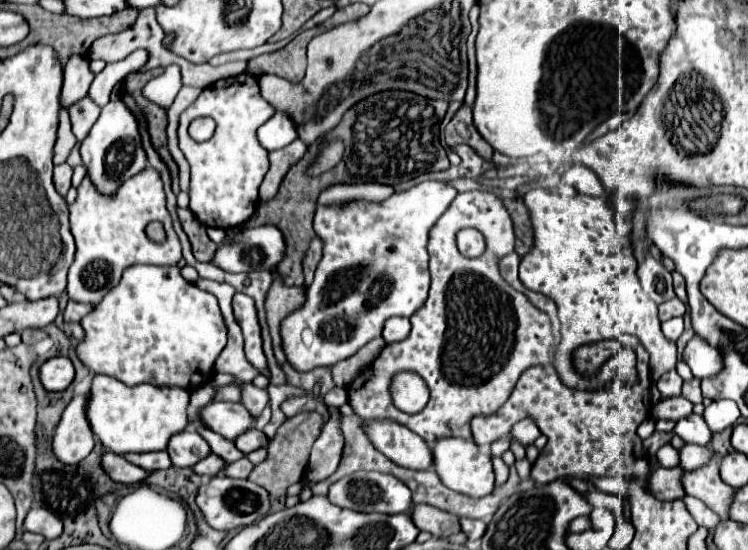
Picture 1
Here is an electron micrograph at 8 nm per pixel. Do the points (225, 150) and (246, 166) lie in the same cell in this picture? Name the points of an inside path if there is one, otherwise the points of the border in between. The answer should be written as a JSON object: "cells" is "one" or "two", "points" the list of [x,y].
{"cells":"one","points":[[240,158]]}

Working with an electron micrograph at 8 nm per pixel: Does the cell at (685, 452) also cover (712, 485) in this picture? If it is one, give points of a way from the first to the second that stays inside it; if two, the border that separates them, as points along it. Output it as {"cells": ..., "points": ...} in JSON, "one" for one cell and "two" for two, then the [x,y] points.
{"cells":"two","points":[[684,471],[695,471],[699,468],[702,468],[703,464],[706,464],[712,458],[712,455],[714,455]]}

